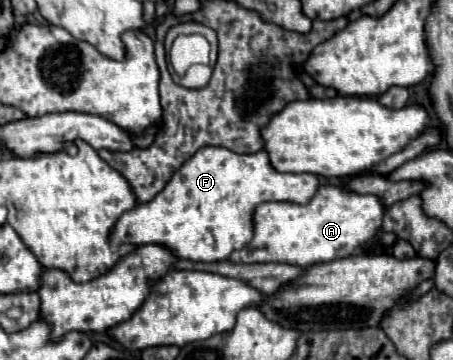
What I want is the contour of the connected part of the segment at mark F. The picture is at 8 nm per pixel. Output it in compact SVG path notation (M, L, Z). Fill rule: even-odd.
M207 146L195 152L167 182L167 186L145 204L137 204L127 210L109 234L109 244L119 246L131 242L133 246L159 244L169 248L177 258L187 258L193 262L221 262L231 256L231 252L241 250L253 238L253 210L261 202L295 202L307 204L317 192L319 180L315 174L281 174L271 168L269 158L263 150L257 154L231 154L217 146Z

